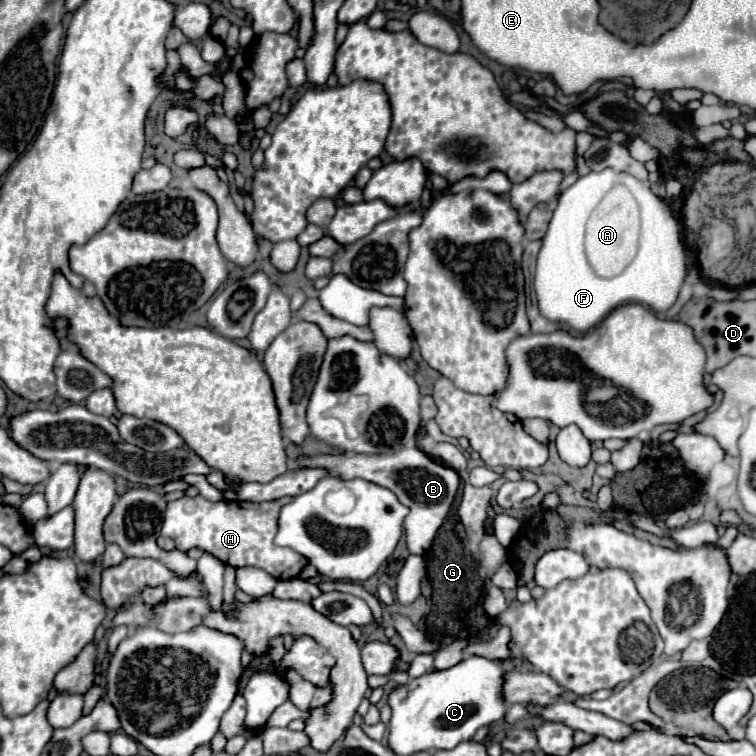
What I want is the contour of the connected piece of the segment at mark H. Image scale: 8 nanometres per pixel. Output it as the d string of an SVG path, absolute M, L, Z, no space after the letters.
M182 497L168 503L162 535L174 539L176 549L190 551L194 547L218 557L226 565L232 567L260 567L270 573L278 581L294 579L308 565L300 553L274 545L276 523L280 515L280 507L290 503L294 497L282 497L264 503L248 503L248 501L218 501L212 503L204 497Z

